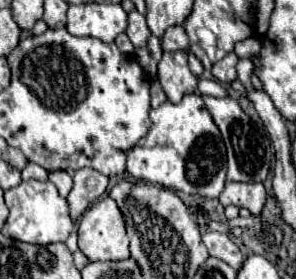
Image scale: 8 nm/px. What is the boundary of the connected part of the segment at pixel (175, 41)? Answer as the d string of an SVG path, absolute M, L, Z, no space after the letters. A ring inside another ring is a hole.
M181 25L169 27L163 35L161 47L163 47L163 51L187 51L189 49L189 39L185 35L185 29Z

